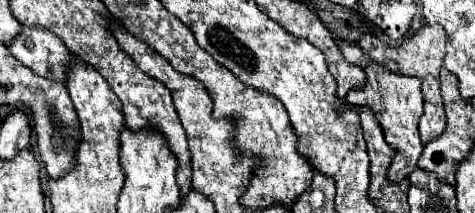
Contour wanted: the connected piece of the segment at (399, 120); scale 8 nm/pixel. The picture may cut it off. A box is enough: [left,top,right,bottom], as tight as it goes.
[338,41,424,181]

